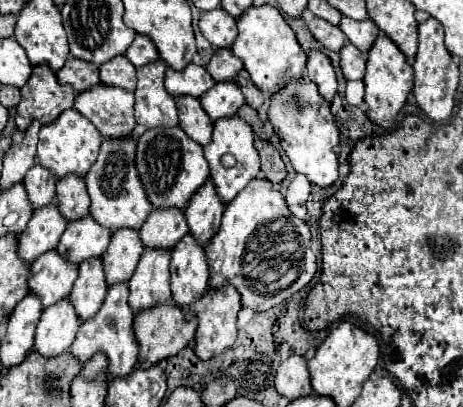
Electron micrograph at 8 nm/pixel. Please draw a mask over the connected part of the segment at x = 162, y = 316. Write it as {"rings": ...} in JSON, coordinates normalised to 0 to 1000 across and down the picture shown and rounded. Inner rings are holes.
{"rings":[[[365,735],[352,749],[339,749],[335,759],[317,759],[292,779],[292,838],[300,848],[300,902],[322,907],[326,897],[339,897],[374,872],[382,872],[395,853],[404,853],[425,813],[425,784],[400,784],[400,759],[382,759],[382,749]]]}

